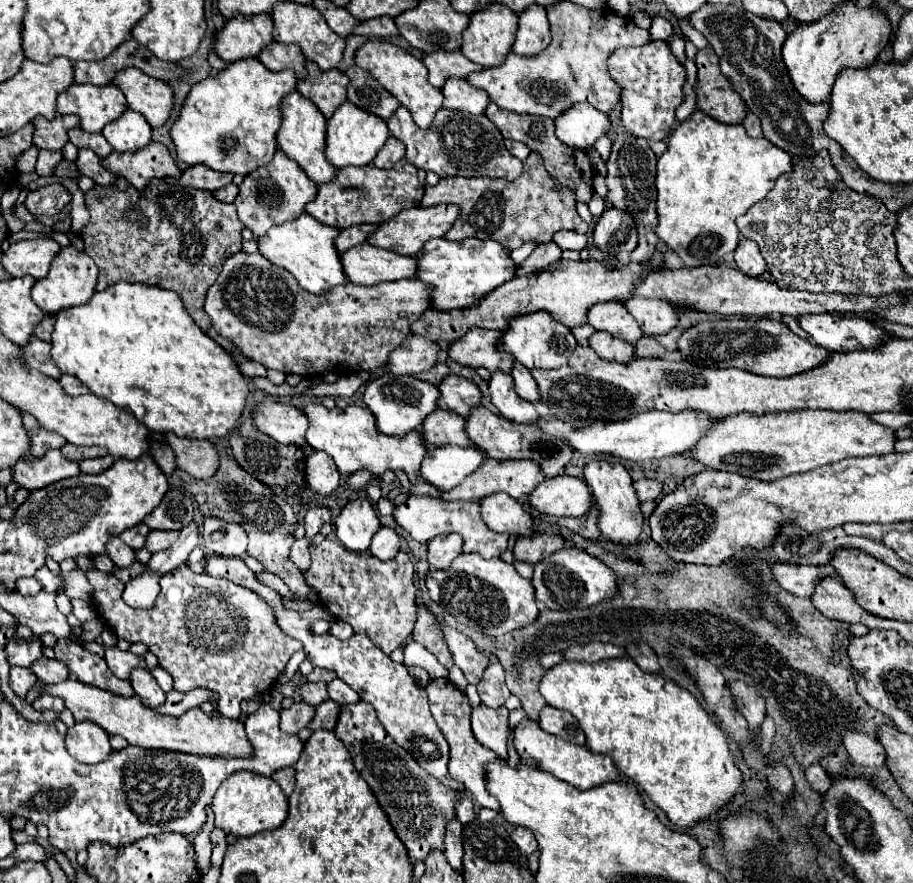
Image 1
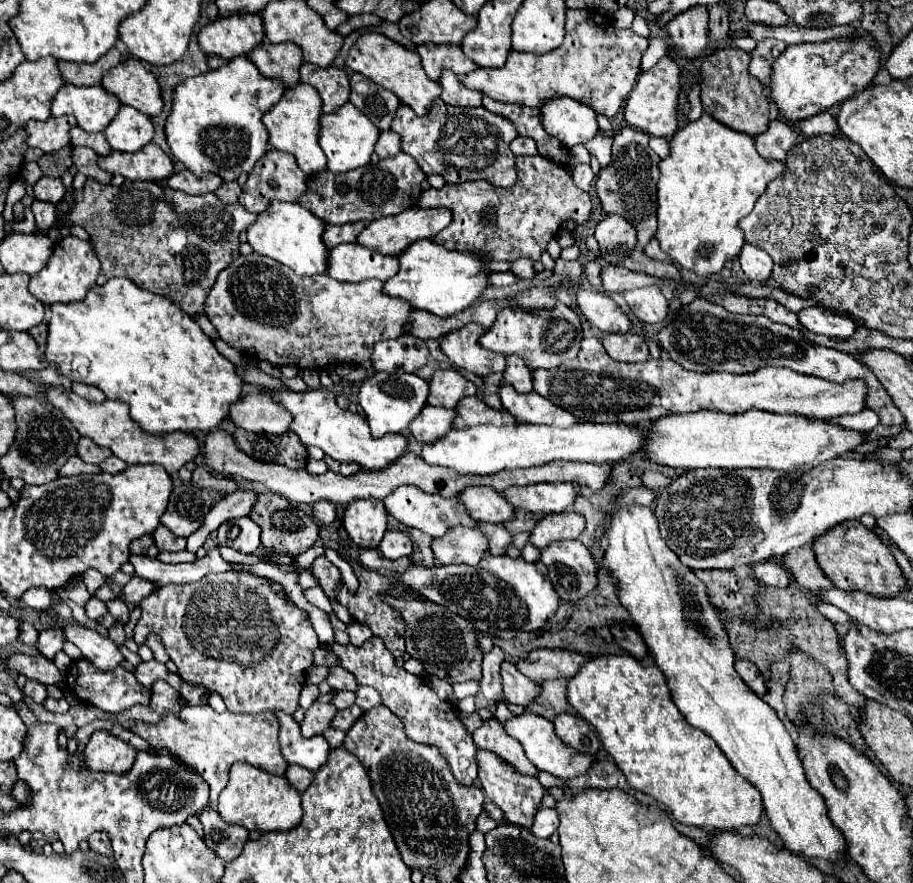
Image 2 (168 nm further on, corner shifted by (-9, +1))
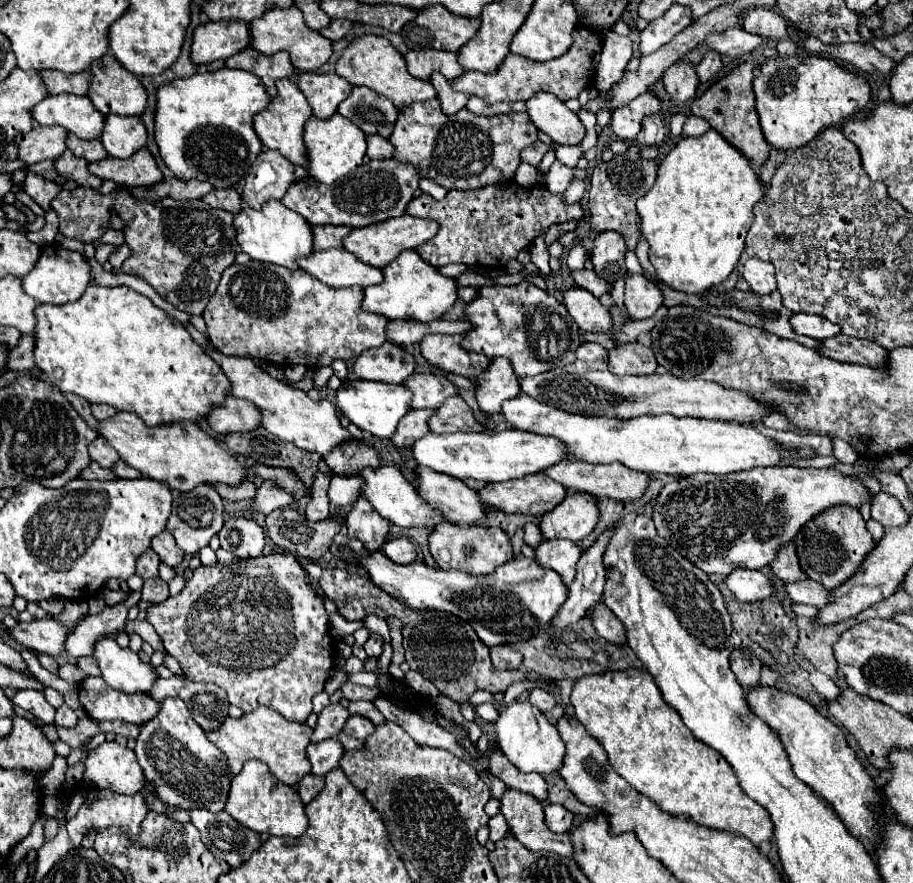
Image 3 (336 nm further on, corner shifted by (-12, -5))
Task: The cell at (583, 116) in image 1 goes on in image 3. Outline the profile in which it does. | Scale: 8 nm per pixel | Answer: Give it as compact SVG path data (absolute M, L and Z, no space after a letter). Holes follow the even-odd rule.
M536 93L532 101L526 101L526 109L536 129L550 135L558 145L578 145L586 135L578 115L550 93Z

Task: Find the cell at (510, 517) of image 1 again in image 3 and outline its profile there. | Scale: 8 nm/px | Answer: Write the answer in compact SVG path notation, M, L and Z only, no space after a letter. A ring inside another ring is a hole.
M416 467L416 473L418 473L418 493L424 497L428 505L432 505L434 509L440 509L450 523L476 525L486 519L486 505L480 501L478 491L468 487L464 481L456 477L448 477L444 473L436 473L428 467Z

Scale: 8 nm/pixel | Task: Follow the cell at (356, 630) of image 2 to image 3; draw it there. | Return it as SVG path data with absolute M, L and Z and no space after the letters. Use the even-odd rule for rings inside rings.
M370 633L370 637L368 637L368 641L364 643L364 651L368 653L368 655L372 655L372 657L378 657L380 653L382 653L382 637L378 635L378 633Z

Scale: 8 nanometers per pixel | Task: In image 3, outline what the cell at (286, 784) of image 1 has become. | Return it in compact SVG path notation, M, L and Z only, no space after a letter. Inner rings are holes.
M304 775L298 783L298 793L302 797L302 803L310 803L324 787L324 777L316 777L316 775Z

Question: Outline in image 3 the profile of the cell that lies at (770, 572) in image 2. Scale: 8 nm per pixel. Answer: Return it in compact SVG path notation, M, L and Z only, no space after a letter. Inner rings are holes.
M734 569L726 577L728 589L736 595L742 603L760 601L764 597L770 597L774 593L774 585L768 575L762 571L750 571L750 569Z

